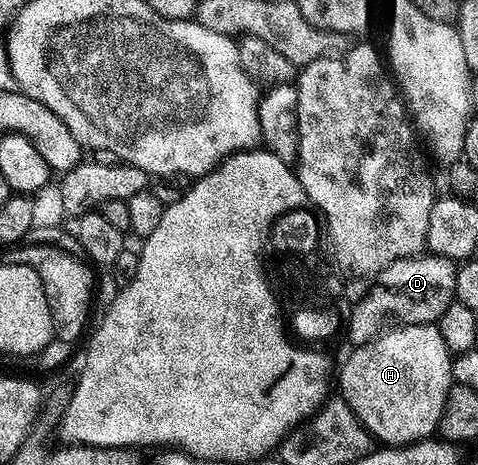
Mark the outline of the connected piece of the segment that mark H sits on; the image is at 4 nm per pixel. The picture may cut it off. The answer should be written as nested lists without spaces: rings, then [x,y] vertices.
[[[396,325],[382,332],[377,338],[362,345],[355,345],[347,356],[342,371],[337,371],[336,386],[340,397],[356,412],[379,443],[391,446],[409,446],[411,442],[429,439],[438,429],[438,421],[444,412],[446,397],[454,382],[452,376],[452,355],[440,336],[437,325]]]

